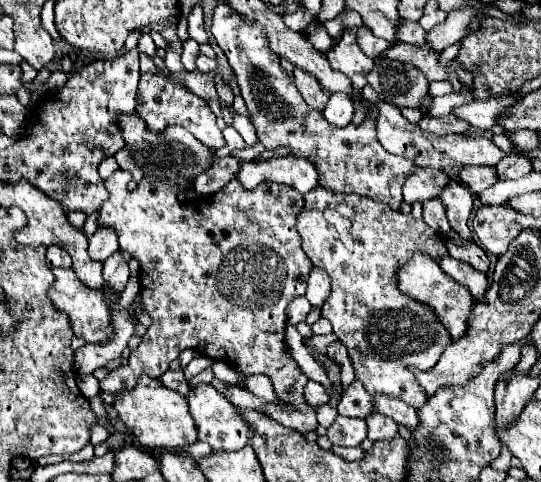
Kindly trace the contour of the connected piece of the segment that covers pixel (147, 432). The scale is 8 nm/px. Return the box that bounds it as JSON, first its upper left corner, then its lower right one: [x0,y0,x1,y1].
[114,377,198,449]

